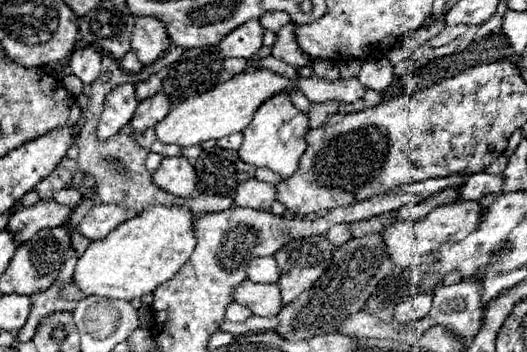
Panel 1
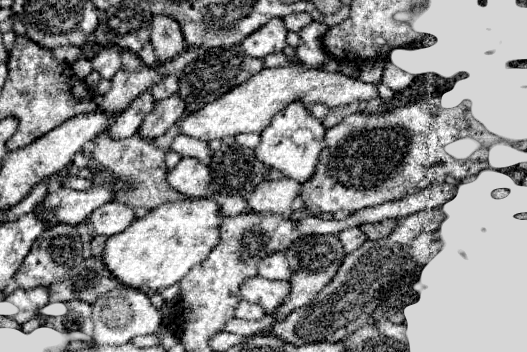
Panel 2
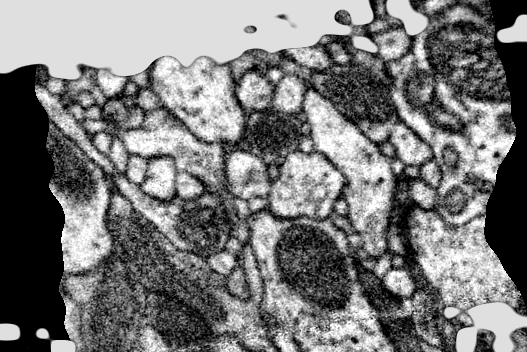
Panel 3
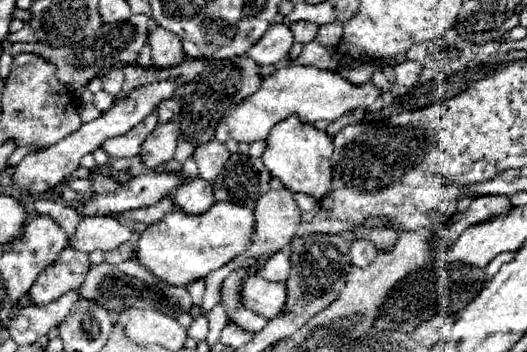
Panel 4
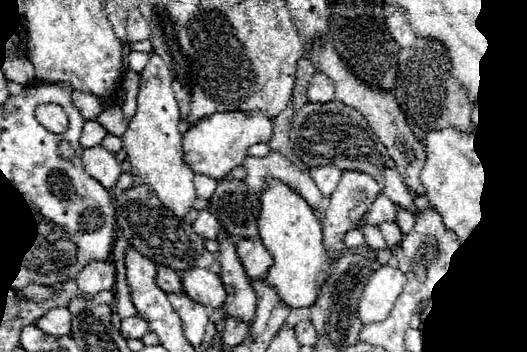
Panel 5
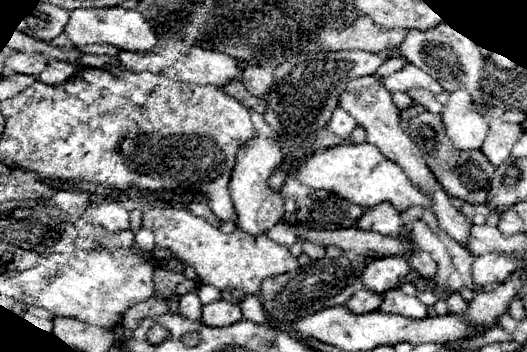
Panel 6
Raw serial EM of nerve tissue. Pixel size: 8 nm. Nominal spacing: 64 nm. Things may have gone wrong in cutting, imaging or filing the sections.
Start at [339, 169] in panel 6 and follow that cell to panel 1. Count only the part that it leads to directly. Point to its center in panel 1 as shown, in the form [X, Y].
[142, 253]

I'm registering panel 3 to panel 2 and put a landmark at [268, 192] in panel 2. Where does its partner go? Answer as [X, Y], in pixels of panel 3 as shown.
[258, 173]

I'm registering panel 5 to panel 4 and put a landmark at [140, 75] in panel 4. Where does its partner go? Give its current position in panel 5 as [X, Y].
[124, 298]

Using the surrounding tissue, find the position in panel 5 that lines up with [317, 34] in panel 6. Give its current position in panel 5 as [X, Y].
[393, 121]

